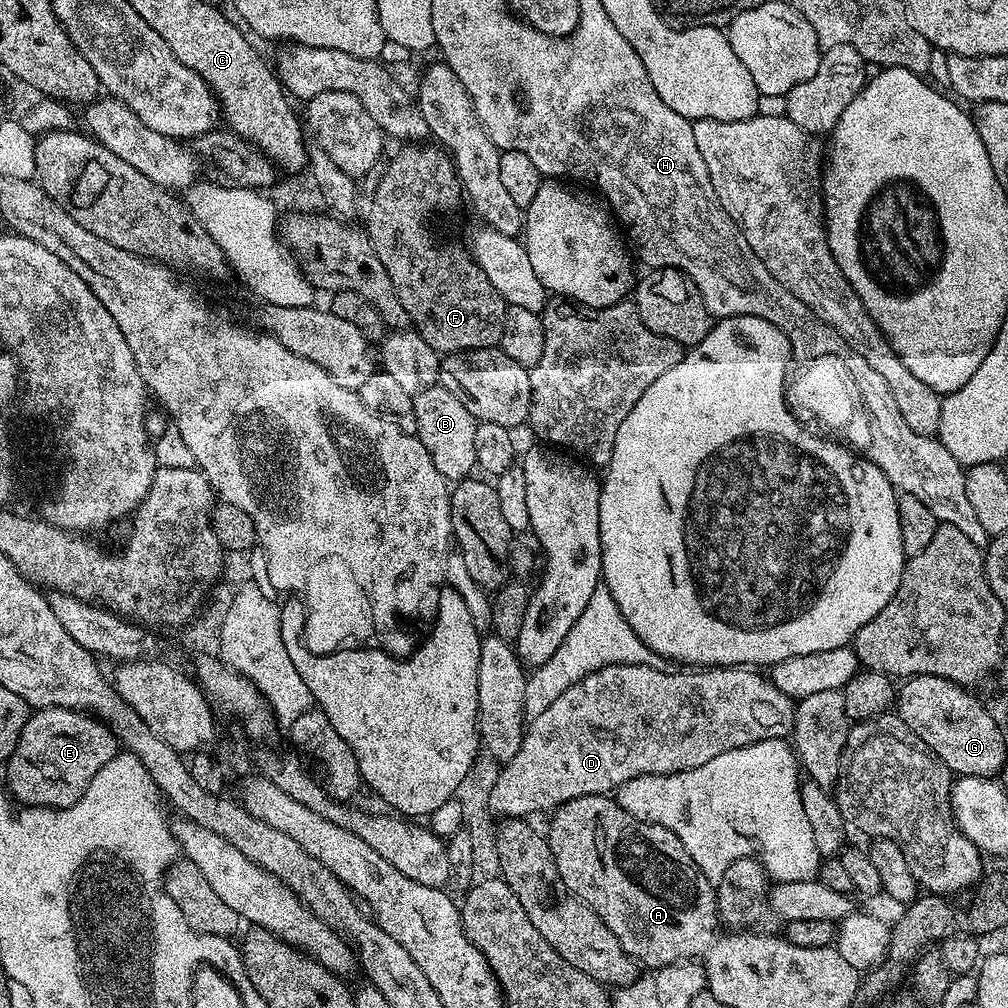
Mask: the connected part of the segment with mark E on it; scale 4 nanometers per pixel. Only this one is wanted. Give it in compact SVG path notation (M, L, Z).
M38 708L29 715L26 726L22 726L22 734L18 738L18 746L14 746L14 754L6 761L8 768L7 791L13 801L20 806L39 806L59 810L74 806L82 794L86 794L86 786L121 751L122 745L116 739L107 724L88 715L86 712L75 712L69 708Z

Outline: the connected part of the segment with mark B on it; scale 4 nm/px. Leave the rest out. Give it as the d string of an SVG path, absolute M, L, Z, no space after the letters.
M437 382L426 390L415 393L412 405L416 419L414 435L426 446L430 458L434 458L434 466L449 482L469 479L477 471L476 455L474 454L474 430L478 421L454 398L450 390Z

